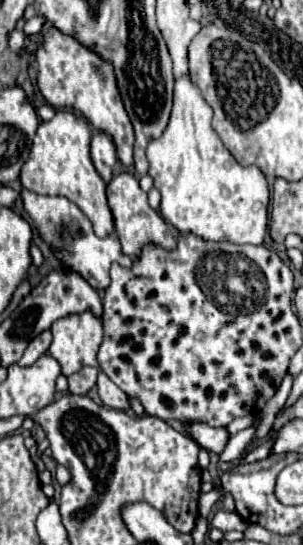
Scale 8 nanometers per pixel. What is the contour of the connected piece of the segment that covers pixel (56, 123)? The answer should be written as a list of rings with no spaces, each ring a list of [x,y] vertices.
[[[66,110],[56,112],[52,120],[42,122],[38,126],[30,158],[22,166],[20,180],[22,186],[30,192],[46,196],[64,196],[74,202],[92,222],[96,236],[106,238],[114,232],[114,216],[106,200],[106,182],[100,178],[90,160],[90,138],[92,132],[84,118]]]

